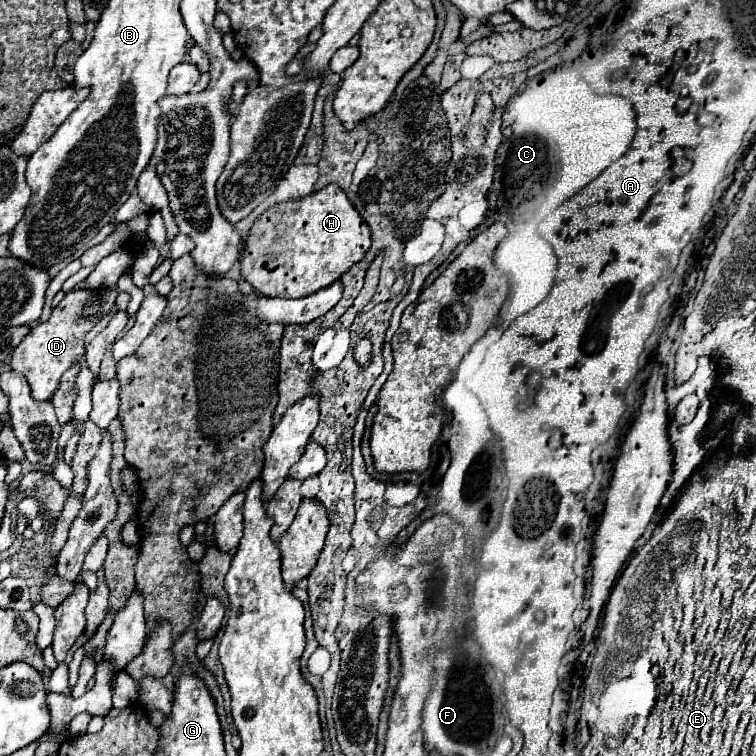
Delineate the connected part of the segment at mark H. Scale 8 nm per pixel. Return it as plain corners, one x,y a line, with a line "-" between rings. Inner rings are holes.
327,185
301,199
281,201
251,225
241,255
241,275
265,297
301,299
335,283
371,247
369,225
339,185

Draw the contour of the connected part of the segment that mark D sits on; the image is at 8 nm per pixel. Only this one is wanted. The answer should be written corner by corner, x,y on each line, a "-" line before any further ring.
89,287
67,291
59,305
51,311
51,317
45,323
39,323
35,329
31,329
31,333
21,341
17,351
13,351
11,367
13,371
21,371
25,375
31,387
31,397
35,401
49,401
59,387
61,375
83,359
85,335
97,325
97,321
103,315
107,315
115,307
117,293
117,287
99,287
99,293
97,289

